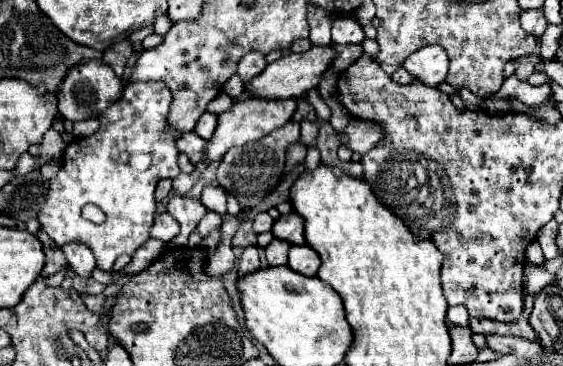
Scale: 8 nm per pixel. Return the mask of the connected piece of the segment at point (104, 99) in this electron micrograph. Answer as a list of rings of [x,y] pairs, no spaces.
[[[103,60],[81,62],[81,64],[73,66],[73,70],[69,70],[67,76],[61,80],[61,84],[57,86],[59,114],[71,122],[97,118],[105,108],[109,108],[113,102],[117,102],[117,98],[121,98],[123,88],[125,88],[125,82],[121,78],[117,78],[113,74],[111,66],[105,64]]]

